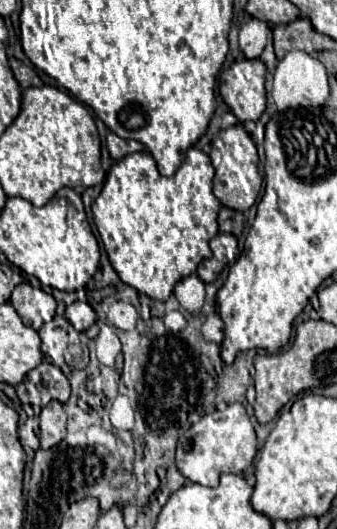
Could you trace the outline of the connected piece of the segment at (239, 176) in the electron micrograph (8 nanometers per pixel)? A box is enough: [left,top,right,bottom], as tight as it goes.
[209,124,261,212]

